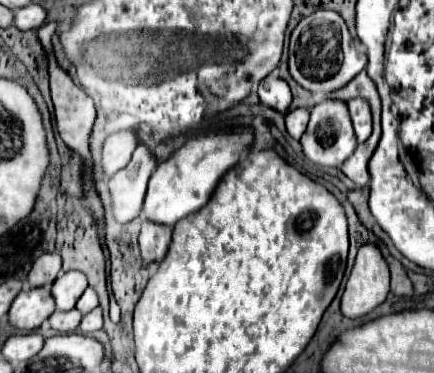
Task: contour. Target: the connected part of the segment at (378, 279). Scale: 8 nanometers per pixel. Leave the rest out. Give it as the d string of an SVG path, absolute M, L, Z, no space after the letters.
M376 244L358 248L350 278L342 294L342 314L360 318L386 300L390 292L390 272Z

